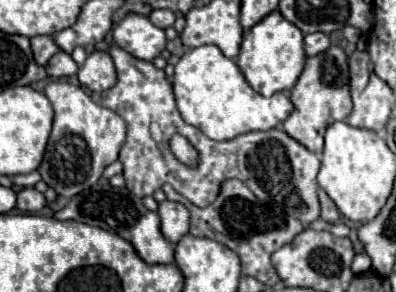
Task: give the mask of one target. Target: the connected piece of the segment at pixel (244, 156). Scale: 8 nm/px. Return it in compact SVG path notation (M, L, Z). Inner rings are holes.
M118 46L110 50L116 70L118 82L110 90L100 94L100 104L120 114L128 126L128 138L120 150L120 162L124 166L122 176L126 180L126 188L132 190L138 198L152 196L154 190L162 188L162 184L170 184L176 192L186 196L196 206L208 206L216 200L220 192L220 184L228 178L242 180L262 202L282 206L288 214L298 218L304 226L312 224L320 218L318 204L318 170L320 156L310 152L306 146L290 138L284 130L272 128L266 132L248 132L236 136L232 140L216 142L200 132L196 126L190 126L182 120L172 92L172 82L158 70L152 62L144 62L124 52ZM160 122L164 132L164 142L168 144L172 134L182 134L190 140L190 144L200 152L200 164L190 168L178 162L170 150L160 150L150 134L150 124Z

